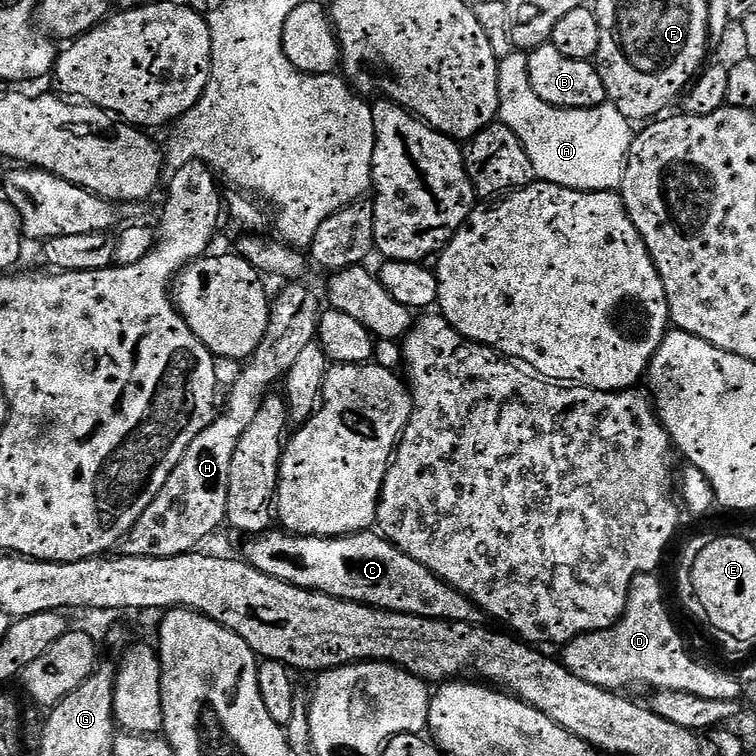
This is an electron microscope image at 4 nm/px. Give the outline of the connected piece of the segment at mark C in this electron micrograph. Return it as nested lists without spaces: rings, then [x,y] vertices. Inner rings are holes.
[[[269,530],[253,535],[242,552],[243,559],[254,565],[262,574],[278,578],[287,584],[305,588],[308,592],[321,592],[339,600],[353,600],[355,604],[368,604],[383,608],[385,612],[401,612],[431,620],[466,622],[476,626],[485,619],[486,613],[466,594],[438,578],[422,562],[410,558],[401,548],[385,540],[375,531],[355,532],[349,536],[293,536],[283,530]]]

